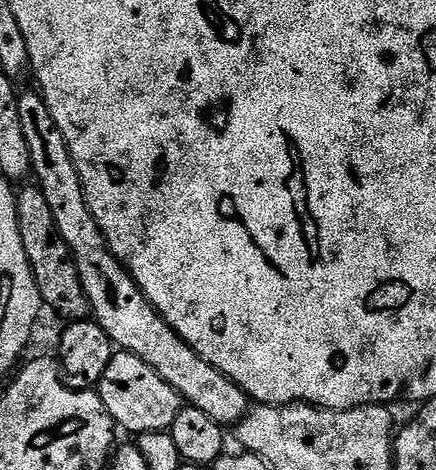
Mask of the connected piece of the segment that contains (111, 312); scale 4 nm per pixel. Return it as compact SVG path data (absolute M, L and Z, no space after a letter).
M22 92L18 95L20 125L24 127L24 137L28 139L28 152L32 152L32 174L35 179L38 177L36 185L38 189L44 192L44 200L48 200L48 208L52 208L52 216L56 220L56 228L60 228L60 236L64 236L64 240L70 245L70 250L74 253L74 263L80 272L84 292L90 301L93 321L98 322L100 328L104 328L104 332L108 332L108 336L118 350L127 350L130 354L140 356L140 360L144 360L144 364L148 364L148 368L152 368L168 384L172 384L172 388L176 388L176 392L181 396L183 403L200 408L200 412L212 416L212 420L216 420L216 424L220 424L224 428L237 427L247 410L251 409L252 399L235 382L228 380L228 376L224 376L219 370L212 368L212 364L208 364L208 360L204 360L196 353L158 315L154 305L147 300L142 289L135 284L134 277L115 260L114 254L108 248L108 244L92 216L92 212L86 207L86 197L82 191L80 176L76 172L76 164L68 152L68 144L64 140L60 128L56 128L56 120L52 120L41 93L33 93L25 94Z

